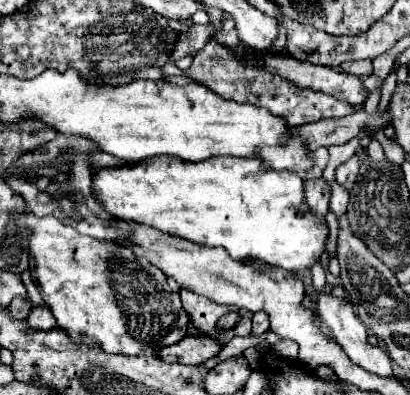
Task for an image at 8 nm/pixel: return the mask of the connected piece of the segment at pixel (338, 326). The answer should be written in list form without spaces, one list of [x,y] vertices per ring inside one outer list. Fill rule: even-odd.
[[[318,292],[316,298],[314,298],[314,304],[316,304],[316,310],[318,310],[322,322],[330,328],[332,338],[344,348],[344,352],[348,354],[348,358],[350,358],[354,364],[362,366],[362,368],[368,370],[368,372],[380,374],[380,376],[388,376],[388,374],[392,374],[392,364],[390,364],[388,354],[382,352],[378,346],[370,346],[370,344],[368,344],[368,332],[366,332],[366,326],[356,318],[354,308],[352,308],[352,304],[348,302],[348,298],[334,298],[332,294]]]

